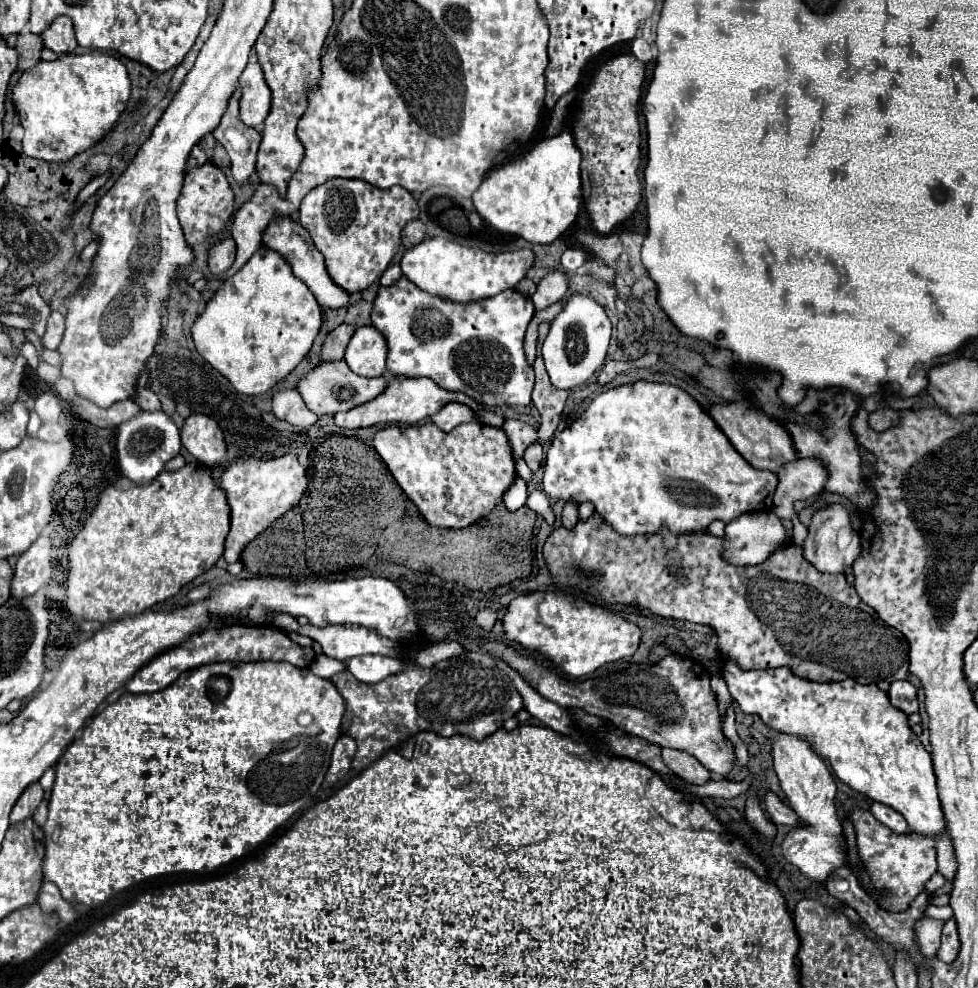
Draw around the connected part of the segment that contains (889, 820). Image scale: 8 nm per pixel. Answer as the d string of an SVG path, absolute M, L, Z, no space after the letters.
M873 802L871 814L873 814L881 824L885 824L885 826L891 828L891 830L895 830L897 834L907 834L907 832L911 832L909 826L905 826L905 818L901 818L901 814L897 814L897 810L893 810L893 808L889 808L889 806L881 806L881 802Z

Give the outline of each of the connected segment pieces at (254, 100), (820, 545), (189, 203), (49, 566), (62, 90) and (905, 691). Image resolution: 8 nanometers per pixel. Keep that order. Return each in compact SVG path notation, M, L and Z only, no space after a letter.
M247 64L247 68L243 70L241 78L239 78L239 86L241 86L241 120L247 126L261 126L263 120L267 118L269 106L271 106L271 90L263 78L263 70L261 66L255 64Z
M835 504L829 508L819 510L809 526L809 536L805 540L803 546L805 558L819 570L819 572L849 572L853 568L853 562L859 558L861 552L861 542L859 542L859 534L851 528L851 520L849 520L849 512Z
M205 162L201 166L191 168L185 176L185 184L177 200L177 218L185 232L187 244L189 246L203 244L207 242L207 238L221 234L233 220L233 214L235 214L235 194L223 170L213 162Z
M41 536L27 552L23 552L15 566L11 580L11 596L27 598L45 588L53 580L53 550L51 538Z
M95 50L87 54L65 54L51 62L39 60L31 70L21 74L19 82L13 88L13 106L21 118L21 126L25 128L23 152L31 158L47 162L67 162L75 154L101 140L113 128L119 114L125 110L129 92L131 84L127 68L115 56Z
M895 680L889 688L889 700L895 708L905 714L913 714L919 710L917 704L917 688L913 688L907 680Z

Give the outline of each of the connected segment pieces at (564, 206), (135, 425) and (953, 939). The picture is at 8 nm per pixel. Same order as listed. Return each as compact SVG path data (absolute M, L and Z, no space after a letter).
M569 124L555 136L537 142L527 156L493 170L473 194L479 216L505 234L515 234L533 244L557 240L577 218L581 206L581 152L573 142Z
M141 412L139 416L119 424L115 434L115 450L119 470L125 478L129 478L135 486L151 484L165 468L165 464L181 450L179 428L165 412Z
M947 920L943 926L943 936L941 936L941 946L937 952L937 958L951 964L959 954L959 938L957 938L957 926L955 920Z

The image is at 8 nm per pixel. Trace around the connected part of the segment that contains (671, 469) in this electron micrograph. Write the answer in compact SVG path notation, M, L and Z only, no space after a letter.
M637 380L633 384L623 384L623 386L615 386L607 392L601 392L593 398L593 402L587 406L587 410L565 430L557 432L551 448L547 452L547 460L545 460L545 474L543 474L543 492L551 498L551 500L561 500L561 502L575 502L575 504L583 504L583 502L593 502L595 512L605 520L605 524L609 524L613 530L617 530L623 536L635 536L635 534L653 534L655 530L661 530L663 526L669 528L673 534L691 534L691 532L707 532L709 524L715 520L723 520L725 524L731 522L733 518L739 518L741 514L747 512L761 512L761 510L771 510L773 508L773 494L775 494L775 486L777 486L777 476L773 472L765 472L765 470L757 470L753 466L749 466L749 462L745 462L745 458L741 458L741 454L737 454L737 450L733 450L733 444L725 438L725 434L721 432L721 428L715 424L715 420L711 420L711 416L679 386L667 384L667 382L645 382L645 380Z

